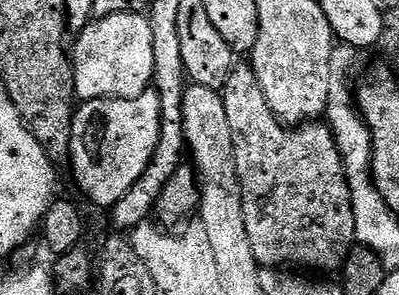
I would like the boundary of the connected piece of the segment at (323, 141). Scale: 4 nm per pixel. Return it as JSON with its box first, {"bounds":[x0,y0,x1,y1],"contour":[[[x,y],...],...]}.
{"bounds":[222,63,357,274],"contour":[[[237,63],[233,67],[226,86],[222,89],[224,105],[226,106],[226,118],[230,118],[230,130],[236,147],[236,165],[238,166],[238,178],[242,186],[242,202],[244,203],[244,217],[246,218],[246,234],[250,234],[250,246],[254,246],[254,258],[260,263],[261,268],[279,268],[281,270],[307,270],[312,274],[328,274],[324,272],[339,273],[344,267],[346,258],[357,247],[356,227],[354,226],[354,206],[350,198],[350,186],[344,169],[344,159],[336,145],[336,139],[331,127],[324,122],[305,122],[299,126],[289,126],[283,123],[276,111],[266,100],[266,94],[262,92],[262,86],[251,63]]]}

